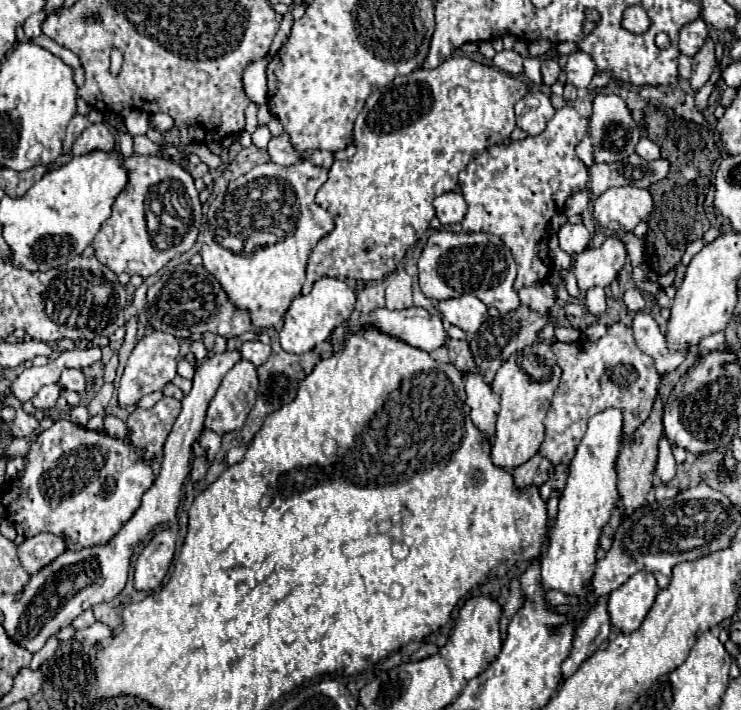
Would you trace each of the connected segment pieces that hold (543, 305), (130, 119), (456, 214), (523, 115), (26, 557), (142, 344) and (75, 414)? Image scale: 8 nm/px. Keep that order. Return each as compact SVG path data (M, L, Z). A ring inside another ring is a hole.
M548 281L536 283L536 287L522 287L518 295L520 295L520 303L532 307L538 313L546 313L548 309L554 307L554 301L556 301L554 289Z
M132 109L132 111L128 113L128 117L124 119L128 133L130 133L132 137L134 137L134 135L144 135L144 133L148 131L148 119L150 119L148 113L138 111L138 109Z
M450 191L450 193L444 193L434 199L434 209L436 209L436 217L440 219L442 225L452 225L452 223L458 223L464 219L468 207L460 193Z
M540 89L528 91L516 103L516 125L528 135L540 135L546 129L546 123L552 119L552 115L554 107L550 103L550 97Z
M40 533L32 539L26 539L18 547L18 557L22 561L22 567L32 575L40 567L48 565L52 559L62 555L66 551L64 537L56 537L52 533Z
M152 329L144 337L140 337L138 345L134 347L134 351L130 353L130 357L126 361L124 373L118 383L118 405L126 409L130 405L136 405L144 395L162 391L162 387L176 377L178 357L180 357L180 347L178 347L178 339L174 335Z
M82 405L74 407L70 411L70 421L76 423L78 427L86 427L86 423L88 423L88 411L86 411L86 407L82 407Z

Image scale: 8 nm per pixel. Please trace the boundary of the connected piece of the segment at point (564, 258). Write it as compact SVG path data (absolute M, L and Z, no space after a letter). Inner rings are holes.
M556 233L549 236L548 247L553 266L565 273L570 267L572 256L560 249Z

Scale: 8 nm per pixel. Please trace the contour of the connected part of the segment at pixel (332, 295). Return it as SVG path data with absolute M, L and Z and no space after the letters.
M330 277L316 281L308 295L296 297L288 307L284 315L284 327L280 331L282 349L288 353L306 353L316 345L324 343L336 325L348 321L350 313L354 311L354 301L356 301L356 293L344 281Z

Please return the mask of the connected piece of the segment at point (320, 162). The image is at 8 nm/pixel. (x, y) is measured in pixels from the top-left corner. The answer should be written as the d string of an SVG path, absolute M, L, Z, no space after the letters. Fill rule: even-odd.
M304 151L301 153L301 156L309 161L312 161L312 163L318 165L318 167L324 167L325 169L329 169L334 162L334 157L327 157L327 151Z

